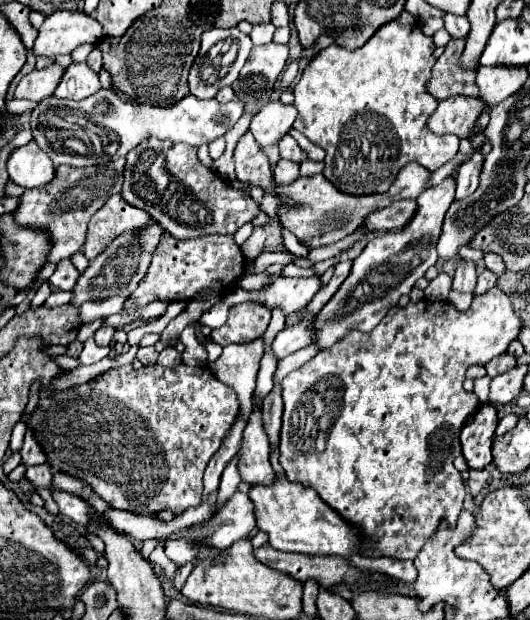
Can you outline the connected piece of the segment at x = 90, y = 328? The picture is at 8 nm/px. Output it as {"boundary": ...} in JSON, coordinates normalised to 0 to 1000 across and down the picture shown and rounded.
{"boundary":[[[189,513],[172,521],[162,521],[151,526],[151,534],[147,535],[145,548],[158,553],[162,547],[177,542],[177,537],[192,526],[196,513]]]}

